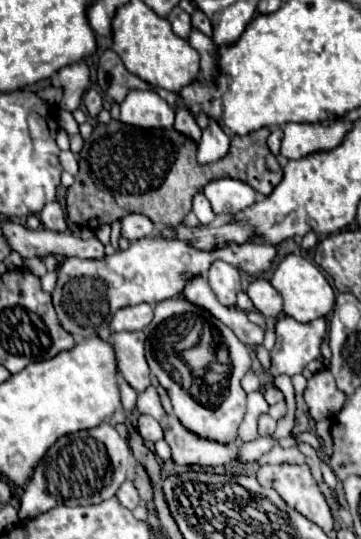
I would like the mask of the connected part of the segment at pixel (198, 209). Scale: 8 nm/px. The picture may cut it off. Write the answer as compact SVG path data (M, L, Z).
M198 192L198 194L194 196L194 200L192 200L192 210L194 210L196 218L198 218L202 224L212 224L214 218L216 218L216 214L212 212L212 206L210 206L208 198L206 198L202 192Z

